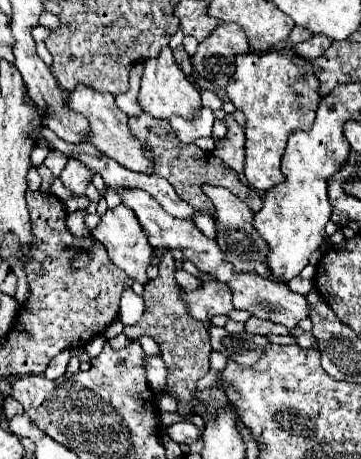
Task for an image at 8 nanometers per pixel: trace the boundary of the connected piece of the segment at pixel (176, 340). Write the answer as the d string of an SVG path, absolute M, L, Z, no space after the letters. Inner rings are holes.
M167 251L161 255L159 263L159 275L145 283L143 291L145 301L145 313L141 321L133 327L127 327L125 333L133 339L141 335L149 335L159 343L161 357L167 365L167 387L175 399L185 401L189 407L193 407L193 393L197 387L197 381L209 371L209 355L211 355L211 343L207 327L201 321L195 321L189 317L185 301L181 299L179 285L175 281L175 259Z

